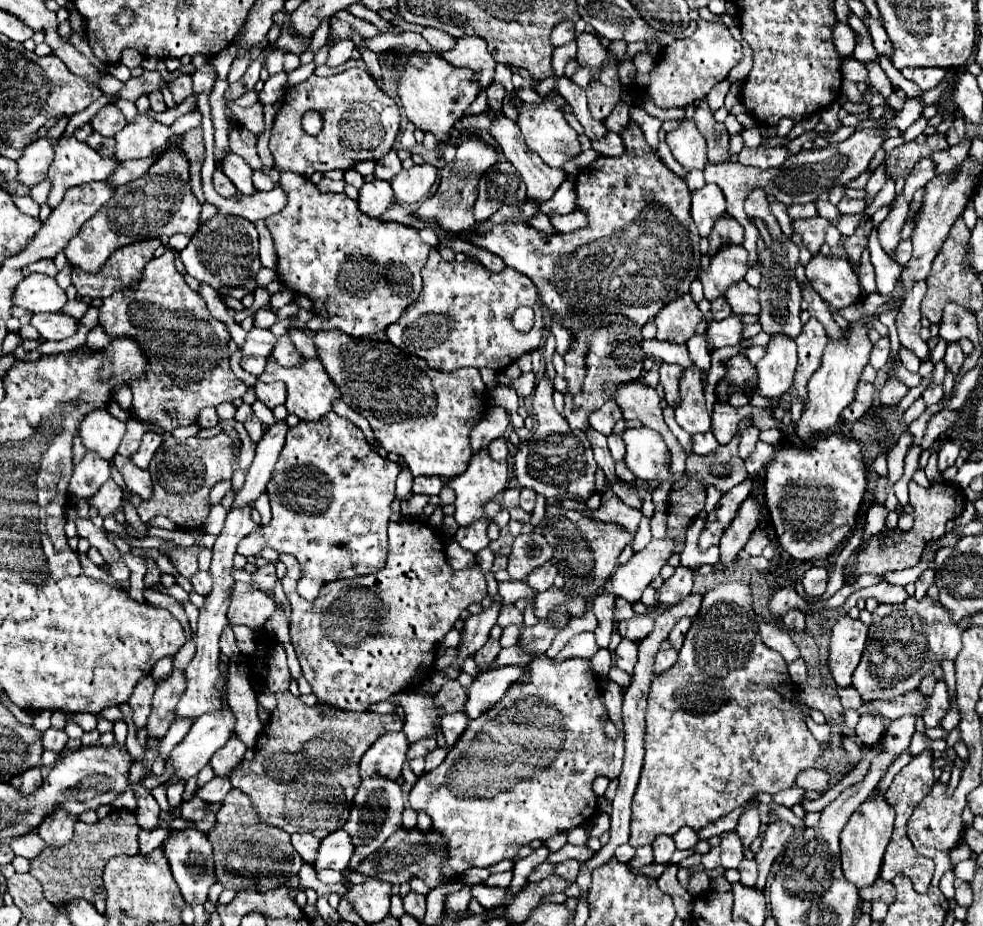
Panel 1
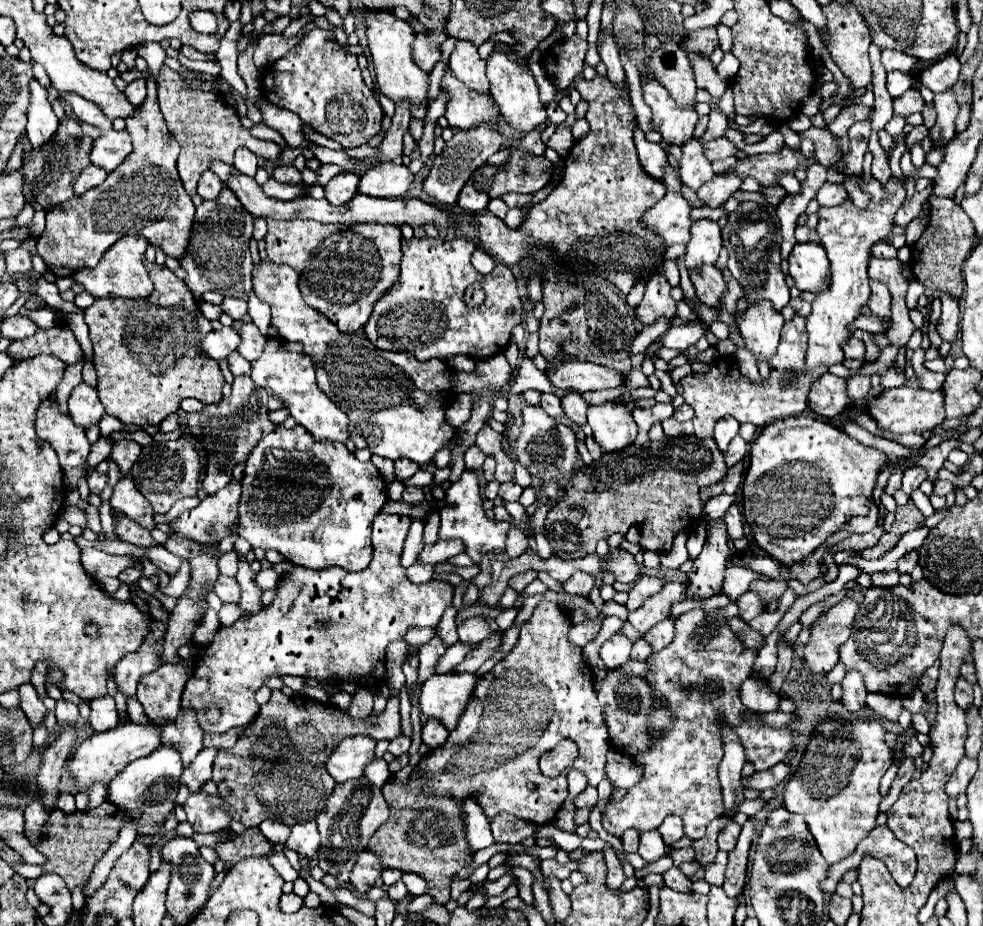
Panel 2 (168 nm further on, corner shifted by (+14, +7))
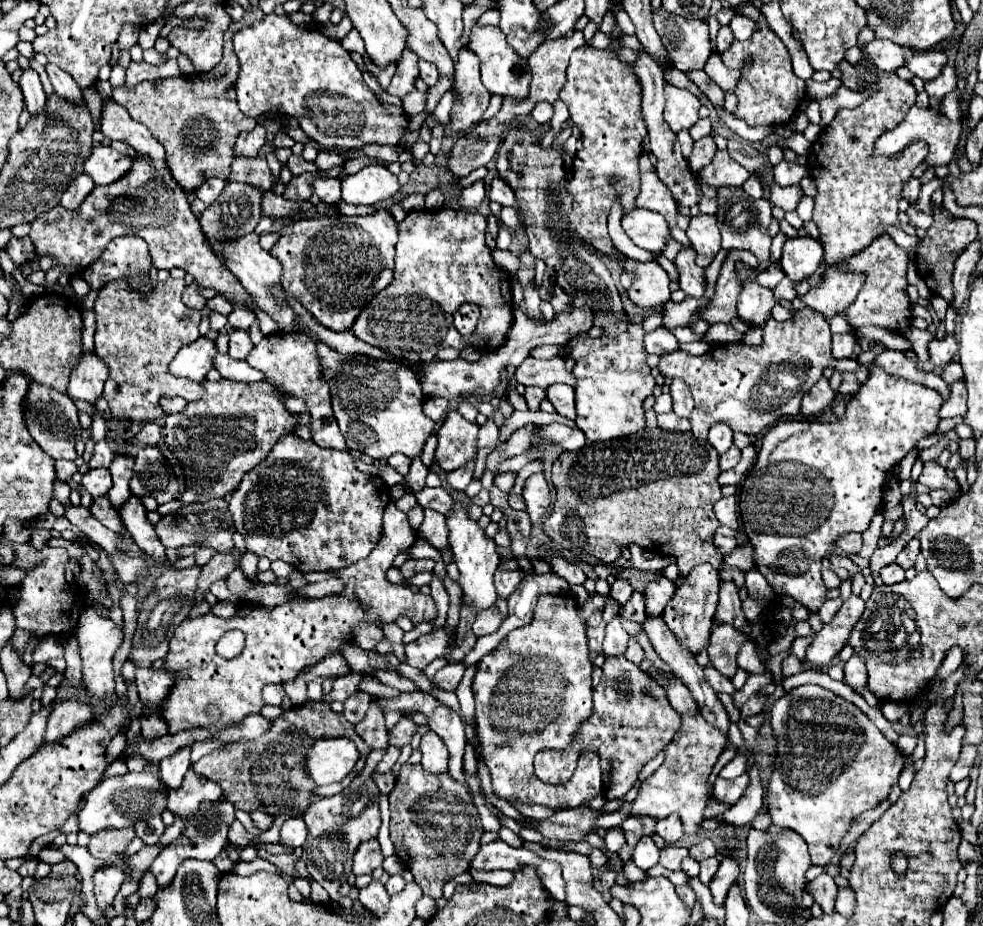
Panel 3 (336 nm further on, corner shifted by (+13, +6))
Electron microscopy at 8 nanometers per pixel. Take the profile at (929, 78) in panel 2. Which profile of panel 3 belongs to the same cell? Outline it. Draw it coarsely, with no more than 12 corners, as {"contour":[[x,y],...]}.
{"contour":[[939,51],[913,53],[907,59],[909,71],[933,81],[947,65]]}

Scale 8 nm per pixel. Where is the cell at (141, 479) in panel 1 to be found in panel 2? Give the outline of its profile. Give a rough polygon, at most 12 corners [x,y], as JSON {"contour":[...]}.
{"contour":[[122,476],[110,498],[148,532],[156,526],[150,502]]}

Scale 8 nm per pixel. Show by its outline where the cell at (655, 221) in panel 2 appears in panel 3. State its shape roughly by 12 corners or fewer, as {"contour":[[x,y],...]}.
{"contour":[[649,209],[625,213],[621,221],[629,239],[661,253],[671,227]]}

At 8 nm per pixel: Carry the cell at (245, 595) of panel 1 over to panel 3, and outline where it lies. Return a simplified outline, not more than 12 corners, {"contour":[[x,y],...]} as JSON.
{"contour":[[223,579],[209,589],[219,601],[229,599],[229,589]]}

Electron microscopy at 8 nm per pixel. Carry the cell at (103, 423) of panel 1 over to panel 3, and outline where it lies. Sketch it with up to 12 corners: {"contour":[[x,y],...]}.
{"contour":[[81,355],[67,385],[71,399],[97,403],[107,381],[105,363]]}

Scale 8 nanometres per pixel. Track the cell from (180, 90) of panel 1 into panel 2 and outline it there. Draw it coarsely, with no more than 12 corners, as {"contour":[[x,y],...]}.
{"contour":[[162,66],[158,104],[180,144],[190,196],[208,162],[250,148],[278,166],[280,146],[256,140],[216,90]]}

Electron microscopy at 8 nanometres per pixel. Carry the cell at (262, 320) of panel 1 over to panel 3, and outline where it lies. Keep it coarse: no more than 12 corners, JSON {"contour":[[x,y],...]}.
{"contour":[[217,295],[207,301],[211,311],[229,315],[233,305],[223,295]]}

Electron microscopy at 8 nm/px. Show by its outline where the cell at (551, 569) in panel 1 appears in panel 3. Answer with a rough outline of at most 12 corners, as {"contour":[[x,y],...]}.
{"contour":[[523,569],[497,571],[497,595],[507,599],[525,579]]}

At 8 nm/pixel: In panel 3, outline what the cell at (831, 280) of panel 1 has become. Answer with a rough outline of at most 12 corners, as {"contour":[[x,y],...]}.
{"contour":[[809,235],[787,239],[781,267],[793,283],[819,269],[823,249]]}

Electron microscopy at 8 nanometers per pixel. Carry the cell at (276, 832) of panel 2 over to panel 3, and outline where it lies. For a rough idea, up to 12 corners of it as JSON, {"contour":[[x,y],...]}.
{"contour":[[253,811],[251,819],[259,831],[273,825],[273,817]]}

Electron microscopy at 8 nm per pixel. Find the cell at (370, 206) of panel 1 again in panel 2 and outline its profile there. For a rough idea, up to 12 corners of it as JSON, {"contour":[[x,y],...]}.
{"contour":[[334,176],[326,186],[326,200],[334,206],[356,196],[358,176]]}

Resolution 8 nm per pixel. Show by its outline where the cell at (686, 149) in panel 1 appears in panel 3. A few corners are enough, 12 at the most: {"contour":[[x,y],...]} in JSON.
{"contour":[[665,83],[663,117],[673,133],[697,123],[701,101]]}

